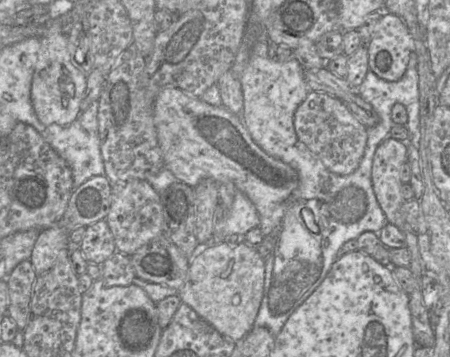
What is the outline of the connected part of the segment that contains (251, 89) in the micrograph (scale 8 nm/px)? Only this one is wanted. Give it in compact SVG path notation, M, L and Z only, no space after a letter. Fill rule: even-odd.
M259 24L255 30L255 39L250 52L250 59L245 70L240 75L243 93L242 121L252 139L267 154L290 165L299 176L299 185L287 200L287 211L278 232L275 233L275 246L271 255L265 259L265 277L262 302L254 322L255 327L267 328L273 336L277 336L292 313L318 288L333 263L338 257L338 251L344 243L357 239L363 232L379 233L389 222L381 209L373 191L371 170L377 146L389 137L393 126L391 110L394 104L401 103L407 111L406 127L409 132L408 144L417 144L420 139L419 121L420 104L418 90L417 55L411 52L404 75L397 81L386 81L368 70L363 82L355 89L368 102L378 116L376 125L367 128L367 142L359 166L349 175L338 175L330 172L322 161L302 143L294 127L294 114L299 105L306 99L310 89L304 78L304 69L293 54L284 62L278 62L268 56L269 37L266 25ZM306 207L314 215L317 233L312 233L302 225L301 210Z

